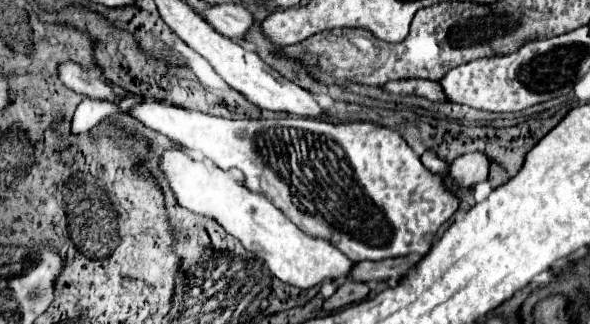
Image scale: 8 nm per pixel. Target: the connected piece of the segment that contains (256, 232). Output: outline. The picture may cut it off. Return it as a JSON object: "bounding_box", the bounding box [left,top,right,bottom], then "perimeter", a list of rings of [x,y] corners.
{"bounding_box":[158,149,352,289],"perimeter":[[[166,149],[160,155],[158,169],[180,207],[214,219],[226,233],[242,241],[248,251],[266,261],[268,269],[280,281],[308,289],[324,279],[336,281],[340,277],[348,277],[352,261],[342,251],[324,239],[302,233],[302,229],[286,219],[286,215],[270,203],[270,199],[244,187],[242,179],[238,179],[238,171],[222,171],[208,159],[192,157],[184,149]]]}

